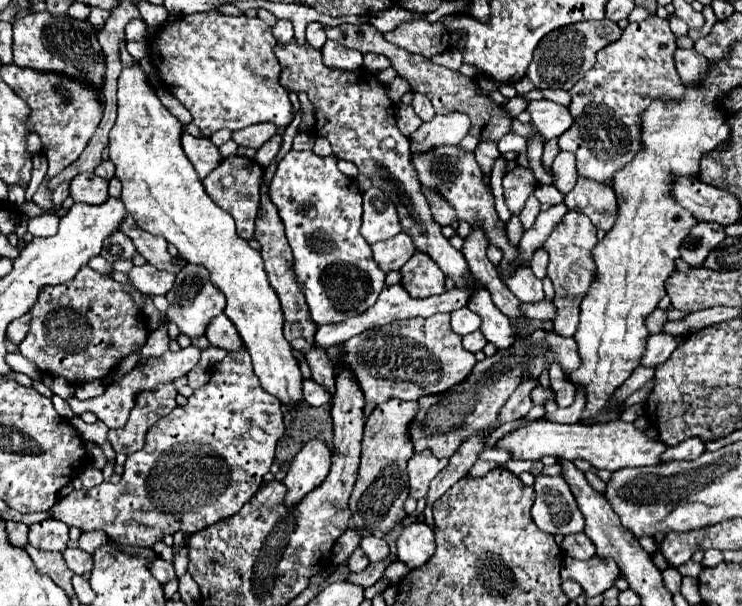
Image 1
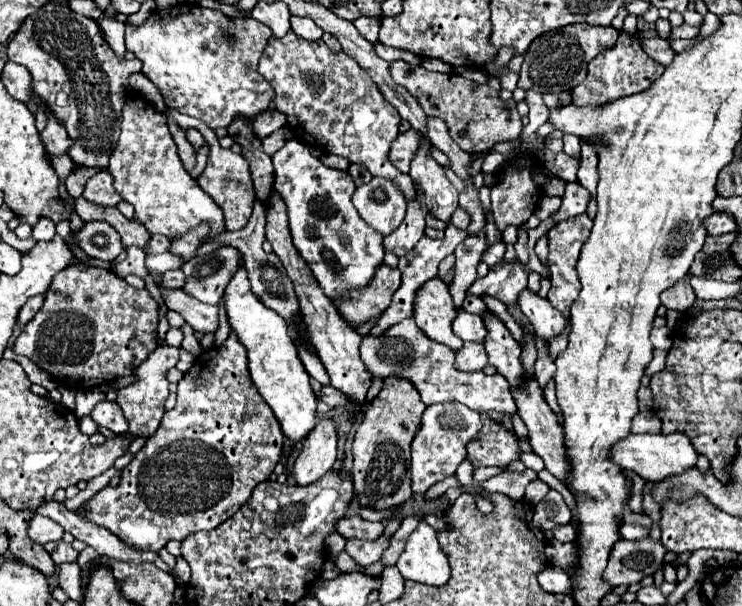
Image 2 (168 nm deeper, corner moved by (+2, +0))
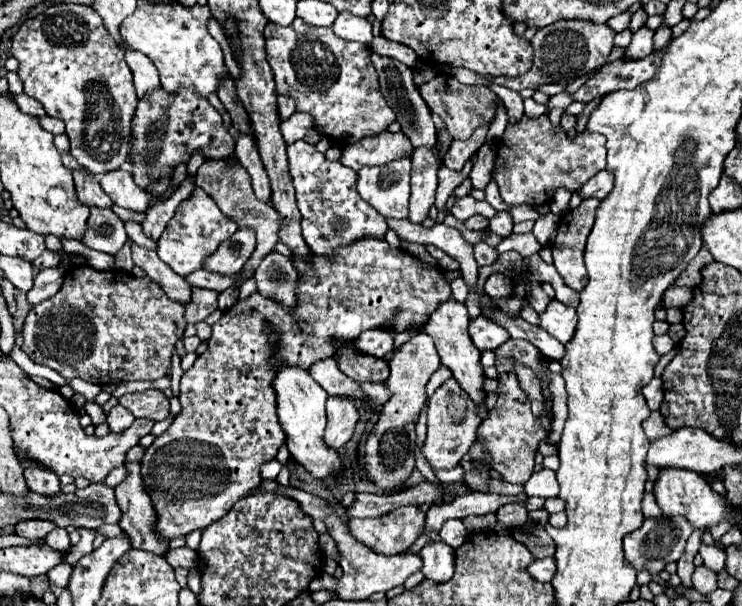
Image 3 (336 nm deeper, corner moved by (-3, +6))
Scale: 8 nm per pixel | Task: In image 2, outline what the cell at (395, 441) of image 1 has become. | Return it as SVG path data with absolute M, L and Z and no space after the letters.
M389 376L375 400L367 404L365 418L359 424L353 440L353 482L361 506L387 510L393 504L411 498L409 446L419 430L423 408L425 404L415 386L401 376Z

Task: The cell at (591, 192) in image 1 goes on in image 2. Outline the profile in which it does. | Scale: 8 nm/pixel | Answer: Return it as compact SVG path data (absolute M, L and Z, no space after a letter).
M563 134L563 142L565 142L563 152L567 152L567 154L579 158L579 138L573 136L573 134Z

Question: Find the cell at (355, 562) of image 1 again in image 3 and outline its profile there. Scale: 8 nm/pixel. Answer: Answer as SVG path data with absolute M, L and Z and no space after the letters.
M402 506L382 518L354 518L348 528L376 554L402 554L422 534L424 512L418 506Z

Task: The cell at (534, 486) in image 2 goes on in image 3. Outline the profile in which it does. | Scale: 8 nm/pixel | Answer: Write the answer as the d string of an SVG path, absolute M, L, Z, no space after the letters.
M544 468L540 472L534 472L530 476L530 480L524 484L526 494L528 496L540 496L540 498L550 498L550 496L558 496L558 480L556 480L556 472Z

